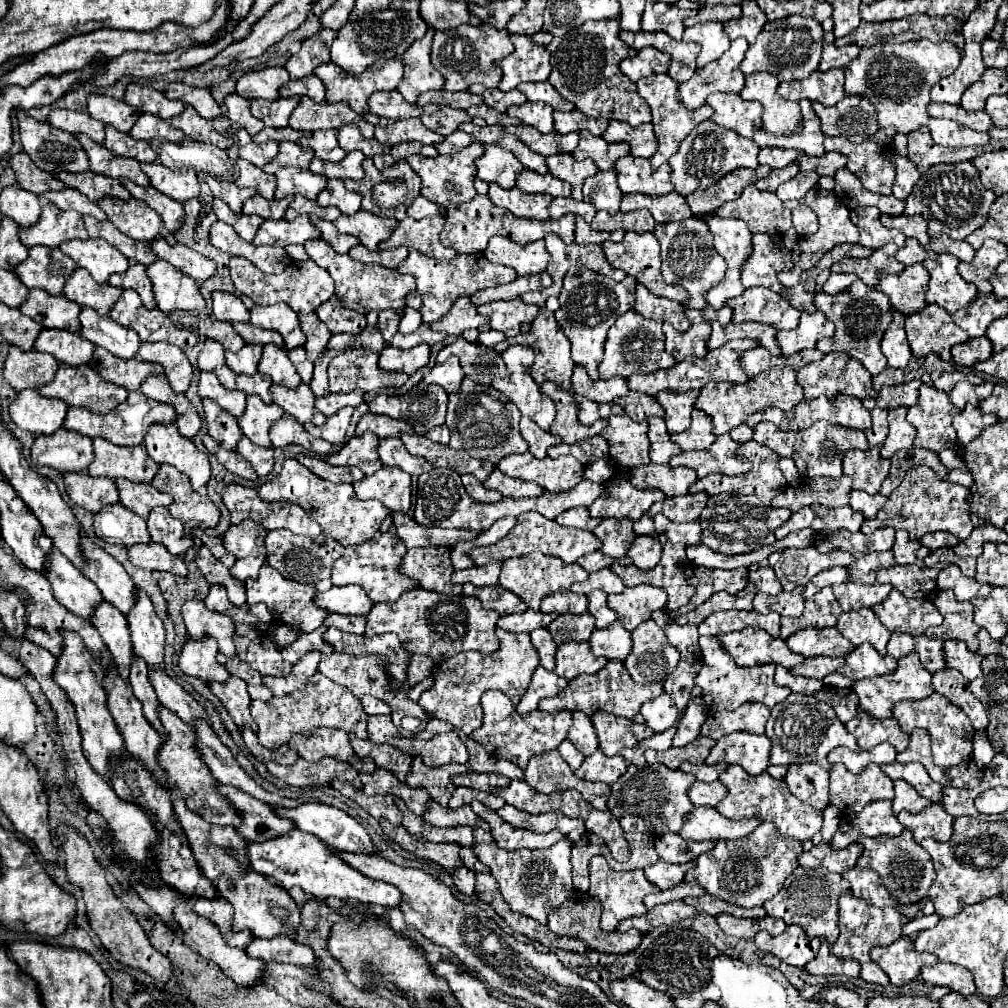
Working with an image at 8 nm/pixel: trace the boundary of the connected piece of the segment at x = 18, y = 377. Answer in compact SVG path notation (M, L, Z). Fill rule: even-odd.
M9 346L3 376L17 392L21 392L25 388L39 388L51 382L57 366L57 360L49 354L37 350L21 352L17 346Z

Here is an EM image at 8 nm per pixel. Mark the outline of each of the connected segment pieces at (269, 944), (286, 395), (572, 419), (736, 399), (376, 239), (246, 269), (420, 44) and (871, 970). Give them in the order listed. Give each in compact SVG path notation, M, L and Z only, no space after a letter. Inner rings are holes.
M275 936L271 940L255 938L247 946L247 954L251 958L261 958L265 962L281 962L281 964L293 964L293 966L313 966L313 950L309 946L293 942L287 936Z
M273 384L271 386L271 398L275 404L279 404L285 412L289 412L291 416L297 418L297 422L305 424L305 422L313 422L317 426L325 424L325 416L321 412L317 412L313 408L313 402L315 402L315 394L313 390L309 390L307 384L299 384L297 388L289 390L285 386L277 386Z
M545 382L545 384L541 384L541 390L547 396L551 396L551 400L555 402L555 408L557 408L557 418L549 432L555 436L561 436L563 442L573 444L573 442L581 442L585 438L593 438L607 426L607 420L597 420L591 426L583 426L577 420L577 406L575 406L573 394L561 390L557 384Z
M767 368L761 374L753 376L745 384L733 382L709 382L699 392L695 408L703 410L713 418L713 432L717 436L727 434L731 428L745 422L745 418L765 406L783 406L783 410L791 410L795 404L803 400L803 388L795 380L795 370L791 368Z
M359 210L357 214L351 214L351 216L341 214L333 224L337 226L339 232L357 236L361 244L367 246L369 250L377 250L377 244L387 240L395 230L393 218L381 218L365 210Z
M233 256L229 262L229 272L231 272L231 280L235 284L235 290L249 296L255 304L277 304L277 302L285 302L289 304L295 312L315 312L317 306L321 306L325 300L329 300L333 296L333 278L327 270L321 270L315 262L307 260L307 262L299 262L299 264L289 264L279 276L269 276L263 274L261 270L257 270L255 266L251 266L251 262L247 258L237 258Z
M429 28L425 38L413 42L413 46L409 46L409 50L405 50L405 54L401 56L405 74L397 86L397 92L411 104L417 100L419 94L443 88L443 76L431 66L429 60L433 34L435 32Z
M847 890L839 898L839 930L841 930L841 934L839 934L837 942L831 944L831 952L841 958L857 960L861 964L861 978L865 982L875 982L875 984L887 986L889 984L887 974L883 974L883 970L871 960L869 952L873 946L889 946L891 942L895 942L901 936L903 924L905 924L905 916L897 908L869 906L869 902L861 902L851 890Z

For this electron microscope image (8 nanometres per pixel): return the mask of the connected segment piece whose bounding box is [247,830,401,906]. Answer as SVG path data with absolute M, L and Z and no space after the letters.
M291 830L285 836L261 844L251 842L247 844L247 856L255 872L273 876L285 888L299 886L315 898L341 898L341 900L349 900L351 904L379 904L379 906L401 904L401 892L395 886L387 882L377 882L373 878L365 878L359 870L345 866L337 850L325 846L325 842L313 838L313 834L305 834L301 830Z

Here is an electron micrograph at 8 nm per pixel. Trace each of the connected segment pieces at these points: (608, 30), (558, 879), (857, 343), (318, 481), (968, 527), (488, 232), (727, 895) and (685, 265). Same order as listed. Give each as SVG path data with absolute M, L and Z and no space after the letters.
M595 20L585 22L577 32L553 38L547 50L553 58L553 72L549 82L557 88L557 92L575 104L579 112L593 118L607 118L607 120L623 120L629 126L637 128L645 122L651 122L651 110L645 100L635 90L635 84L619 70L619 62L623 58L635 56L631 46L625 46L619 38L619 20Z
M473 828L473 852L489 866L491 876L497 880L501 896L513 912L529 916L537 922L547 922L547 916L573 892L571 884L571 840L561 838L549 850L515 850L507 852L495 844L491 834L483 828Z
M857 280L851 284L849 294L831 296L831 294L819 292L819 294L815 294L813 304L831 322L835 322L835 334L831 338L817 342L817 350L821 350L823 354L845 352L845 354L853 356L855 360L859 360L871 372L871 376L877 376L877 374L881 374L881 370L885 370L887 360L879 348L881 336L891 322L891 304L885 294L875 292L869 286L865 286L861 280Z
M295 458L285 460L281 472L273 480L263 482L257 488L257 492L267 502L283 500L283 502L299 504L313 520L317 520L321 524L321 530L325 536L335 538L343 546L361 544L361 542L367 542L369 538L373 538L373 534L379 532L381 522L389 514L389 510L385 510L385 506L377 500L359 500L357 494L353 492L351 484L325 482L323 478L317 478L311 470L301 466Z
M913 466L907 470L903 482L891 492L887 504L877 512L877 516L873 520L863 522L861 532L871 534L877 528L891 526L895 530L907 530L909 538L919 540L927 532L947 530L947 532L955 534L957 538L965 540L973 530L969 508L971 508L971 490L969 488L943 482L927 466Z
M475 194L473 200L459 204L459 206L449 206L445 210L445 226L443 226L439 238L441 238L441 244L453 246L459 254L473 254L473 252L483 252L487 246L487 240L495 234L507 236L517 244L529 244L529 242L545 238L547 232L555 232L565 244L571 244L573 242L573 228L575 228L573 214L565 214L559 220L545 220L545 222L517 218L509 210L503 210L503 208L491 204L491 200L487 196Z
M765 822L737 842L717 842L711 852L697 856L697 866L693 868L693 878L709 894L727 900L743 908L763 906L765 900L773 898L785 878L799 866L797 856L801 854L801 842L791 838L781 838L773 822Z
M691 216L689 220L681 222L657 222L653 230L655 238L661 244L661 272L667 284L681 286L689 292L689 300L683 302L685 308L703 310L707 306L705 292L713 288L725 274L725 260L715 252L713 248L713 234L709 232L709 226L697 218Z

